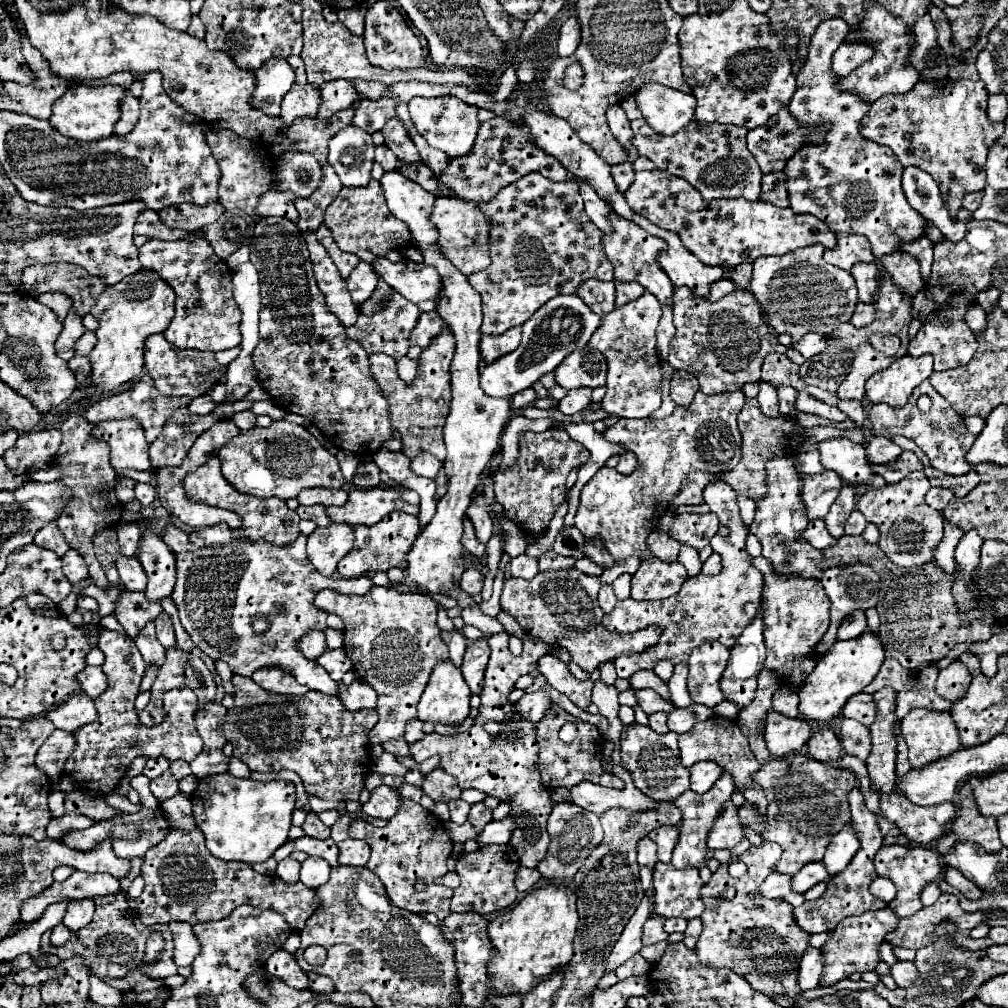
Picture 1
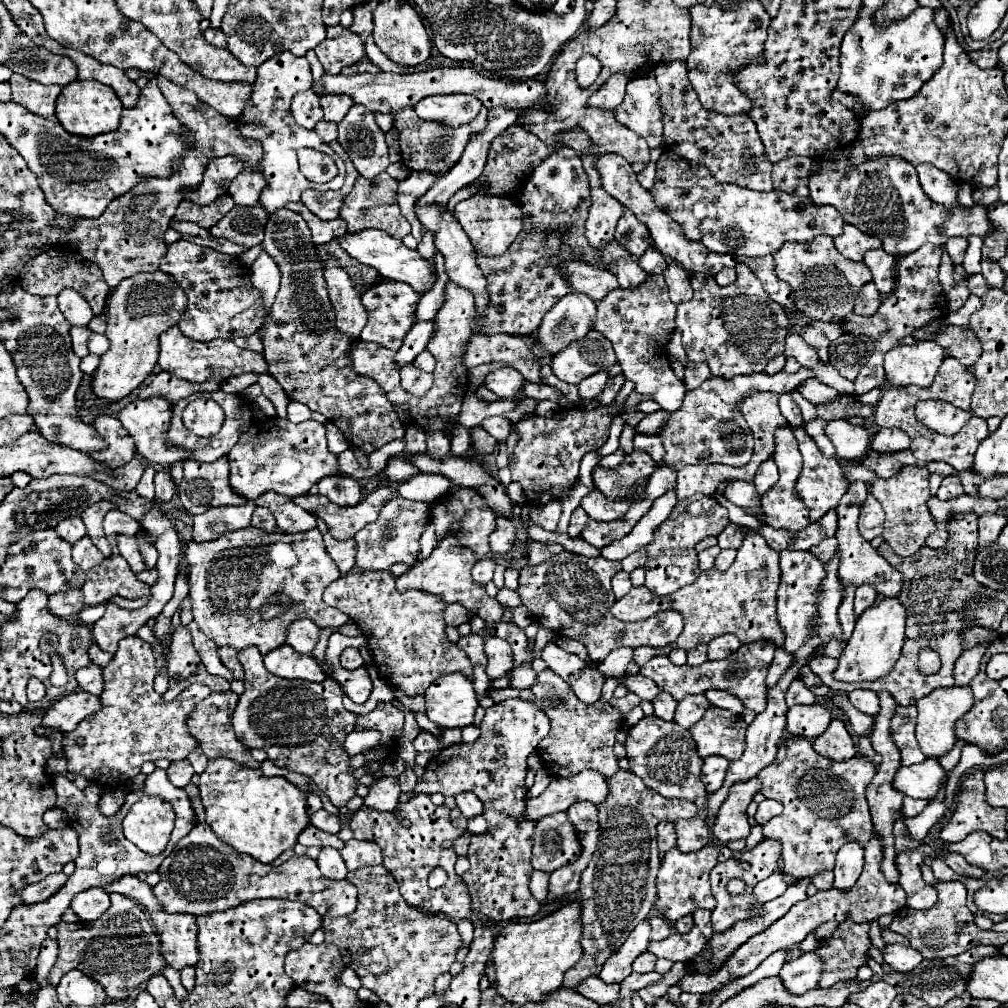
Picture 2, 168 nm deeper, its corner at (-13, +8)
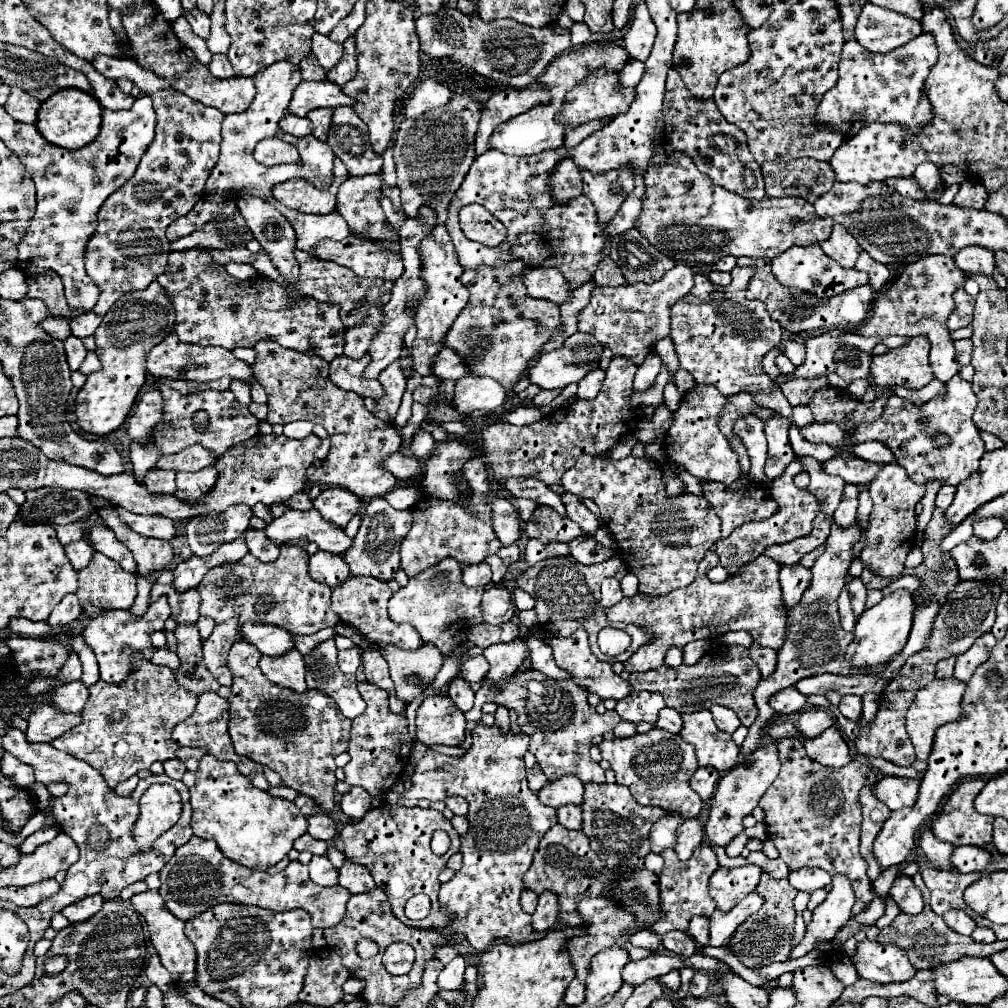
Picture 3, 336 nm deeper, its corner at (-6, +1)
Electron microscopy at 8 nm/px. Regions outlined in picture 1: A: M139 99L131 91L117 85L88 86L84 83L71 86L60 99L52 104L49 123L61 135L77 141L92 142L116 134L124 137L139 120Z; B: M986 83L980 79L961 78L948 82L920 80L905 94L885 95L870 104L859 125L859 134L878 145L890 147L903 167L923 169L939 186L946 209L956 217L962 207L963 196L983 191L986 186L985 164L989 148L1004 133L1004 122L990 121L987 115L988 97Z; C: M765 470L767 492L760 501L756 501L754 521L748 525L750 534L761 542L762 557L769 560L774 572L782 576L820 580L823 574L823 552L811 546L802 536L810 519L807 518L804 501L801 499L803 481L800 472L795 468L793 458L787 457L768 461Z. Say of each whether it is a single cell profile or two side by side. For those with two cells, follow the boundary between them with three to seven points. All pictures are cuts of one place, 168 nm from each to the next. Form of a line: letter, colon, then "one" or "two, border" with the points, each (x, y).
A: two, border (126, 90), (119, 101), (120, 117), (114, 124), (114, 133)
B: one
C: one

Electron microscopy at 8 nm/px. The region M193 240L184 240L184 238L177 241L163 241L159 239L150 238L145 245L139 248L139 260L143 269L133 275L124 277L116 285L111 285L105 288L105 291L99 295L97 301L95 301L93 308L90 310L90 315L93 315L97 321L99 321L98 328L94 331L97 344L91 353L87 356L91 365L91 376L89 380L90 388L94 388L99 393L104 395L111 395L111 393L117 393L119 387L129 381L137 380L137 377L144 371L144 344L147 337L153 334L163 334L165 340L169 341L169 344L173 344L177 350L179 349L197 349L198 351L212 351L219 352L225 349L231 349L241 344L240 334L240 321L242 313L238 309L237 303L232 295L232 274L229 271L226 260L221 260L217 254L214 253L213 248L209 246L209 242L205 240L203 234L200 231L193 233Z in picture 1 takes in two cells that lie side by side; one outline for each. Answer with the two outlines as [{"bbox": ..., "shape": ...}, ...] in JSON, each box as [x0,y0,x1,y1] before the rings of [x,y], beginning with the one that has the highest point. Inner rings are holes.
[{"bbox":[139,231,242,352],"shape":[[[196,231],[193,233],[193,240],[184,240],[184,238],[177,241],[163,241],[159,239],[150,238],[148,242],[145,242],[145,245],[142,245],[139,248],[139,260],[141,265],[143,265],[144,269],[148,269],[149,271],[155,271],[158,273],[161,279],[165,280],[167,285],[170,285],[173,292],[175,292],[175,312],[176,316],[173,318],[169,327],[163,331],[163,335],[165,336],[165,340],[169,341],[169,344],[173,344],[177,350],[179,349],[197,349],[198,351],[212,351],[219,352],[225,349],[231,349],[233,347],[239,346],[241,344],[241,334],[240,334],[240,321],[242,318],[242,313],[238,309],[237,303],[234,300],[232,295],[232,274],[229,271],[226,260],[221,260],[217,254],[214,253],[213,248],[209,246],[209,242],[205,240],[203,234],[200,231]]]},{"bbox":[87,269,175,395],"shape":[[[141,269],[105,288],[95,301],[90,315],[99,321],[94,331],[97,344],[87,356],[91,365],[90,388],[111,395],[144,371],[144,344],[147,337],[162,334],[175,318],[175,292],[155,271]]]}]

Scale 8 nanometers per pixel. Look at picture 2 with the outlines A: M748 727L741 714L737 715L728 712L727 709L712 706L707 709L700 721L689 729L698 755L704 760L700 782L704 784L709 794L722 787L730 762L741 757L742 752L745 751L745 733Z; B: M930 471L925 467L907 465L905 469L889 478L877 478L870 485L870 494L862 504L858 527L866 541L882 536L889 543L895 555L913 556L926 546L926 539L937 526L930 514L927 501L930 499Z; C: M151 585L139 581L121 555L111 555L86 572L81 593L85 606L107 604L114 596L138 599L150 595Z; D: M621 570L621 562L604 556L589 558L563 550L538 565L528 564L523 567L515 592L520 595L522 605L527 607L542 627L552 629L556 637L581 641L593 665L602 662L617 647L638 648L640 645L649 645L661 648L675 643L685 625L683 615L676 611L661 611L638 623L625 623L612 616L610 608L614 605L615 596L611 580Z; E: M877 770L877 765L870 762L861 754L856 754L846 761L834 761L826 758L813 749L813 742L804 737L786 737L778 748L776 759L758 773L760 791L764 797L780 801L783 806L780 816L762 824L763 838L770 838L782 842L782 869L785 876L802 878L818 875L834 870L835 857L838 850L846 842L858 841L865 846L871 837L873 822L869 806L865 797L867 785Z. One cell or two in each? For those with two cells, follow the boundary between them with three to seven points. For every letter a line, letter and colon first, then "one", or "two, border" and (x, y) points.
A: two, border (702, 759), (709, 754), (720, 754), (730, 761)
B: two, border (870, 494), (879, 502), (880, 507), (884, 511), (881, 534)
C: one
D: one
E: one

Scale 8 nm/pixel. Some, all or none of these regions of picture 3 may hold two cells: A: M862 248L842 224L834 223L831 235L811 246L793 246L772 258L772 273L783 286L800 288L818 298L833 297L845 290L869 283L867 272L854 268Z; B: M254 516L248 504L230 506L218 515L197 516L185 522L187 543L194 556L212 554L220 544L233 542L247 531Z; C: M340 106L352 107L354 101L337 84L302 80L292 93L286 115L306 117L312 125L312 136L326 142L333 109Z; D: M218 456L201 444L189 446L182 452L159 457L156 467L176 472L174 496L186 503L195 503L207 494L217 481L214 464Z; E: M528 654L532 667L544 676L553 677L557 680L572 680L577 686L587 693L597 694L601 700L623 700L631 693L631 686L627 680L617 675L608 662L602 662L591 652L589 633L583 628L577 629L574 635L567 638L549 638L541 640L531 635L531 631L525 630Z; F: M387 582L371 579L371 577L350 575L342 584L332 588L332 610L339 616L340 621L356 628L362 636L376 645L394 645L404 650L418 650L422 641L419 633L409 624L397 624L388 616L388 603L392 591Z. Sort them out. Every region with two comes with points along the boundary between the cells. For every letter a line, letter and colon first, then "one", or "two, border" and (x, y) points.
A: two, border (820, 243), (820, 247), (829, 257), (844, 267), (853, 267)
B: one
C: two, border (333, 108), (315, 107), (306, 117)
D: two, border (213, 466), (207, 466), (194, 471), (182, 470), (176, 473)
E: two, border (548, 640), (547, 642), (551, 646), (554, 661), (571, 679)
F: one

